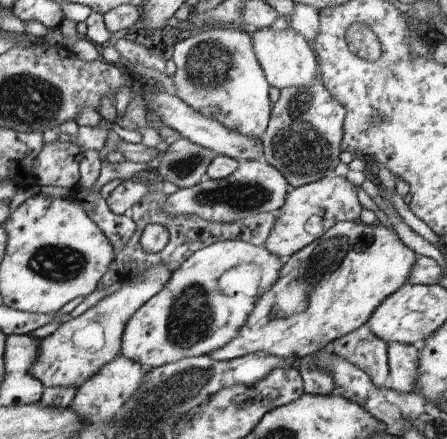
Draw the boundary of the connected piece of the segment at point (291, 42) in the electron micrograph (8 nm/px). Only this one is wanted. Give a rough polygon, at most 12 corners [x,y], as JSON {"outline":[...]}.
{"outline":[[295,28],[251,34],[269,84],[311,86],[313,44]]}

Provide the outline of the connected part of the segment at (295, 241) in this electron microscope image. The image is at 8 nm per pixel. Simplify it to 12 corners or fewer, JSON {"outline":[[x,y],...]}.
{"outline":[[357,187],[292,188],[265,246],[281,259],[361,218]]}

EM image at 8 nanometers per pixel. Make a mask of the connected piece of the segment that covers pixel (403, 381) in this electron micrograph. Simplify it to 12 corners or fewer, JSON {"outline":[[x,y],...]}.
{"outline":[[387,344],[388,387],[415,388],[418,348]]}

